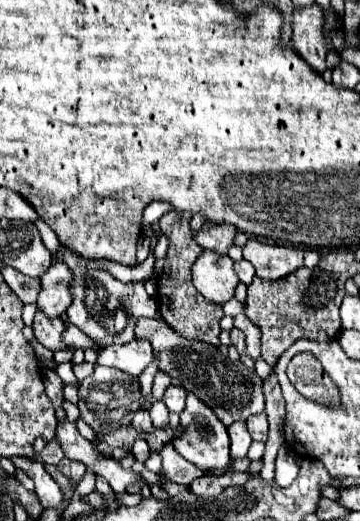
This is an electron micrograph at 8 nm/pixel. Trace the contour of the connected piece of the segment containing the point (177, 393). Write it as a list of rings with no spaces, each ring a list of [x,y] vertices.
[[[167,387],[165,395],[163,395],[163,403],[167,405],[169,411],[173,413],[179,413],[181,409],[185,409],[185,389],[183,387]]]

